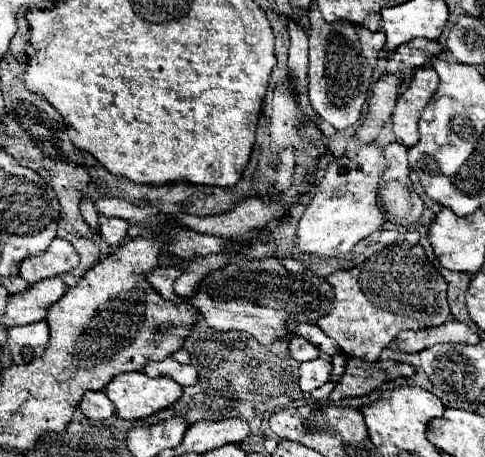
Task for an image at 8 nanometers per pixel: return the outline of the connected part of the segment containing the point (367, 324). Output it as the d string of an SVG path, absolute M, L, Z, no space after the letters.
M391 244L349 270L329 274L327 282L333 286L333 308L317 324L327 336L335 338L349 358L375 362L401 330L423 330L451 320L447 280L427 258L421 244Z

